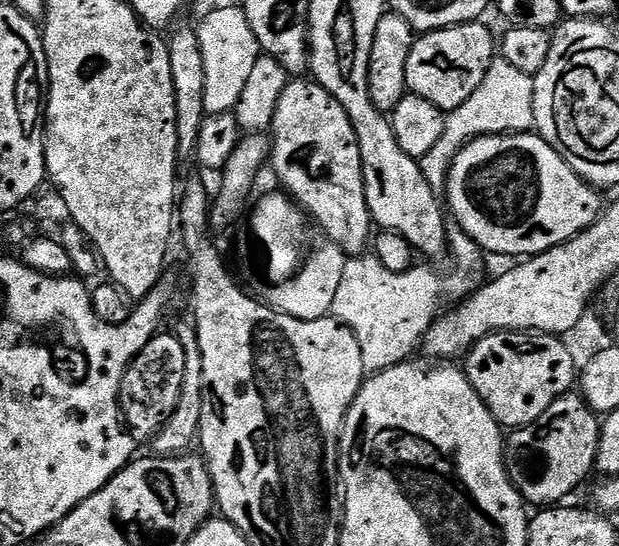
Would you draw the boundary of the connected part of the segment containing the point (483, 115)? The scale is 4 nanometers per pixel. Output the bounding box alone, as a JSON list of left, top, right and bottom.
[419,56,535,190]

